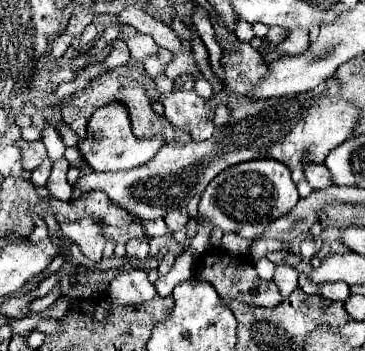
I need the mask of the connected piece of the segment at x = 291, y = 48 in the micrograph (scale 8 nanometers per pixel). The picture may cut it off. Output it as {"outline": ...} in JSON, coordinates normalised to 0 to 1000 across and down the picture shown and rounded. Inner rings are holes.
{"outline":[[[803,80],[792,85],[775,125],[759,131],[753,142],[770,160],[808,160],[808,154],[836,148],[836,137],[847,137],[847,91],[836,80]]]}

